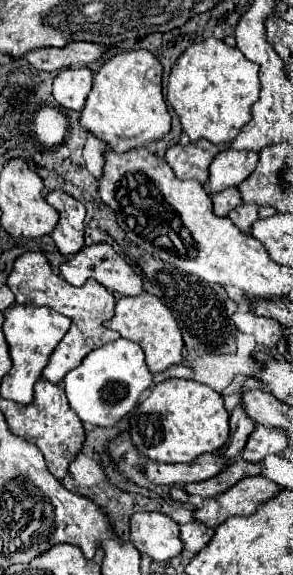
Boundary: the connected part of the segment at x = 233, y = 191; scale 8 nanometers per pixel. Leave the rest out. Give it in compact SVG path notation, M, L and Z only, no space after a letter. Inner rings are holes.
M226 187L222 193L212 195L212 203L214 203L214 213L216 215L226 215L242 203L242 197L240 197L238 187Z

